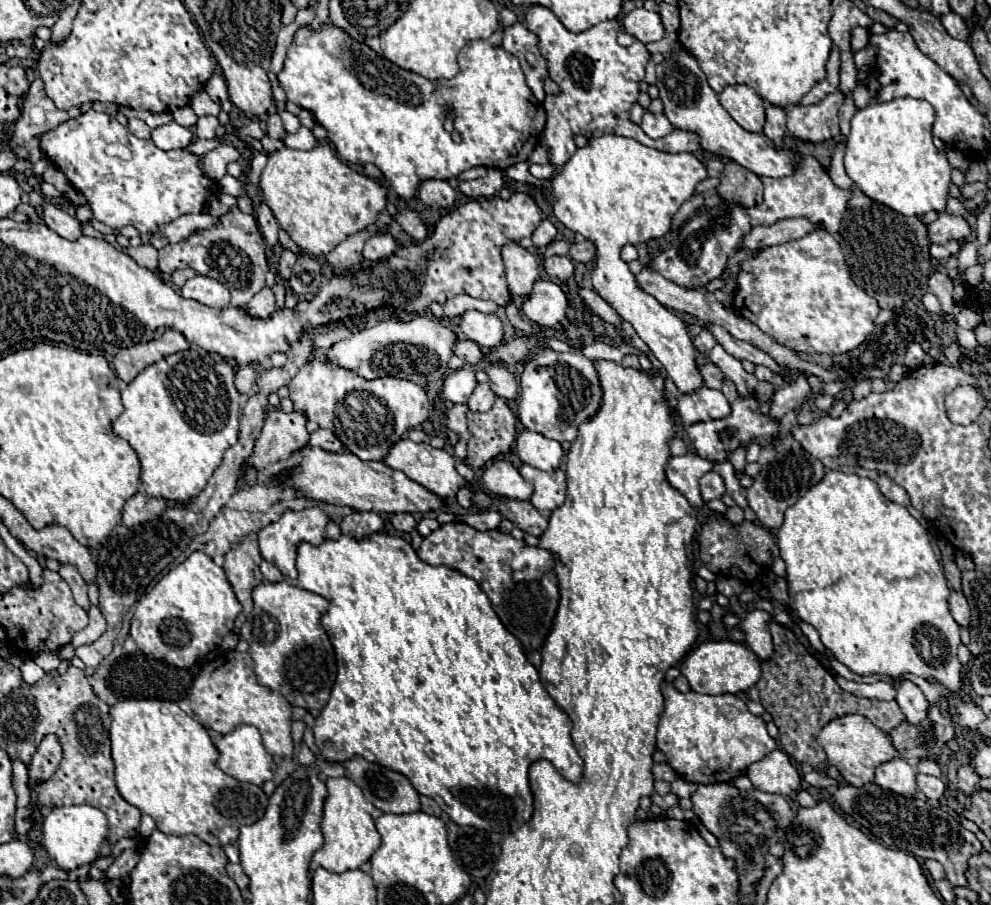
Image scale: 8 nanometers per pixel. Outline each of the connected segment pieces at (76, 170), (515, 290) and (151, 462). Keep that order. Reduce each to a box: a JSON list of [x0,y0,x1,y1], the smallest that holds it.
[[40,109,216,235],[502,243,540,297],[114,347,240,505]]

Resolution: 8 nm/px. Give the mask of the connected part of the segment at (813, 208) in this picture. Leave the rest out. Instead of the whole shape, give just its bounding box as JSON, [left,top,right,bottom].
[750,157,850,233]

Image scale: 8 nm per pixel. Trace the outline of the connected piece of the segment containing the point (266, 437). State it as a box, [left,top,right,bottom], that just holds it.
[246,411,310,469]

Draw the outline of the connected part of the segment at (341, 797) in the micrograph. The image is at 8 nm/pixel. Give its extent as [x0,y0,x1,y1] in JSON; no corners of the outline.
[314,777,380,873]

